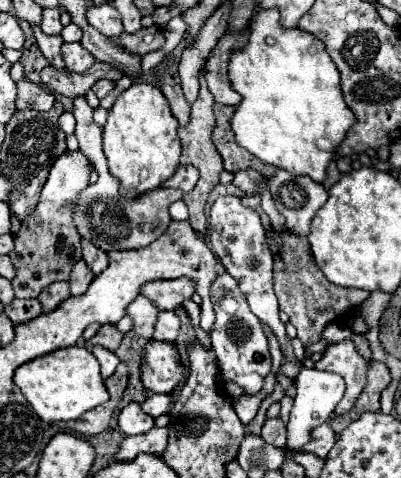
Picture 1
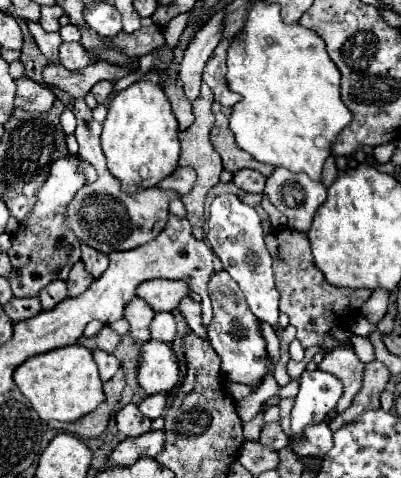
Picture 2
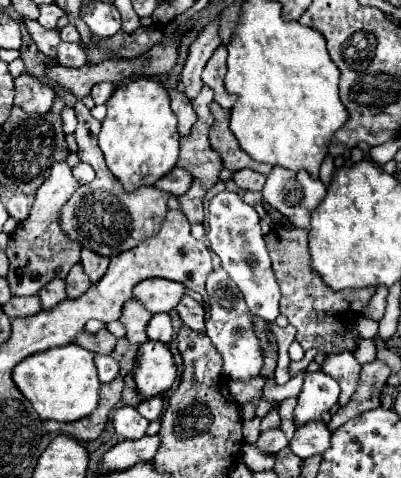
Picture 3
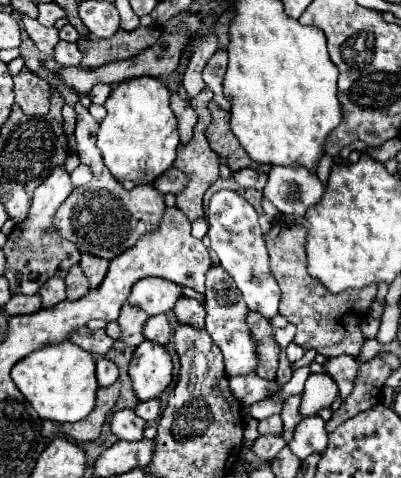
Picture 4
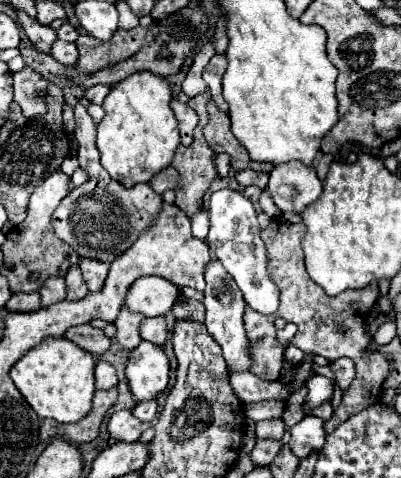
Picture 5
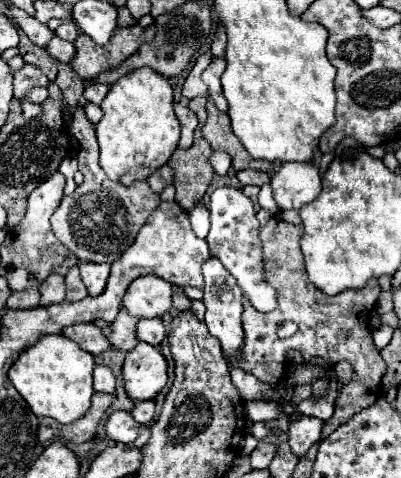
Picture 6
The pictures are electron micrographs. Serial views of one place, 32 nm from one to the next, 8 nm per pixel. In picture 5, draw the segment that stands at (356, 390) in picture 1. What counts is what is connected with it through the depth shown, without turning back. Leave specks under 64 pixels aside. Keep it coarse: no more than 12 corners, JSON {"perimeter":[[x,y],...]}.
{"perimeter":[[350,358],[330,362],[334,382],[348,392],[356,366]]}

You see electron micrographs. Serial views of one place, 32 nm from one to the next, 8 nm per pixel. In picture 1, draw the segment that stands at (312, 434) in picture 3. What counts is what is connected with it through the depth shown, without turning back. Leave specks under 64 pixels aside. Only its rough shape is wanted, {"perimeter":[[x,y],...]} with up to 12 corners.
{"perimeter":[[330,424],[312,432],[312,444],[304,452],[326,458],[336,442]]}

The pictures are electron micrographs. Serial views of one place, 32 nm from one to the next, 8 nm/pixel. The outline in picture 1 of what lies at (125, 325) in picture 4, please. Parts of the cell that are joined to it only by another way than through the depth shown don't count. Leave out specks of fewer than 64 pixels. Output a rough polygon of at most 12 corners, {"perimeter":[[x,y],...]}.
{"perimeter":[[146,296],[128,306],[136,336],[152,338],[160,308]]}

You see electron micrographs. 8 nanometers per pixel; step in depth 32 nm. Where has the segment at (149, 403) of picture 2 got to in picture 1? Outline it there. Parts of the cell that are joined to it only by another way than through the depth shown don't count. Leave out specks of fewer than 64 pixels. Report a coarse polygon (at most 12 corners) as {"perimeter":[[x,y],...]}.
{"perimeter":[[150,394],[142,402],[154,418],[172,406],[170,394]]}

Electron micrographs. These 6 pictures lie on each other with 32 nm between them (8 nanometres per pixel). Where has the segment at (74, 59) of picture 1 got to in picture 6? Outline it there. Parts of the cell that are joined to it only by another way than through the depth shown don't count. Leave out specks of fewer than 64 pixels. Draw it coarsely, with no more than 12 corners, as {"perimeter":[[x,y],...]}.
{"perimeter":[[52,38],[48,54],[58,62],[70,64],[76,56],[72,42]]}

